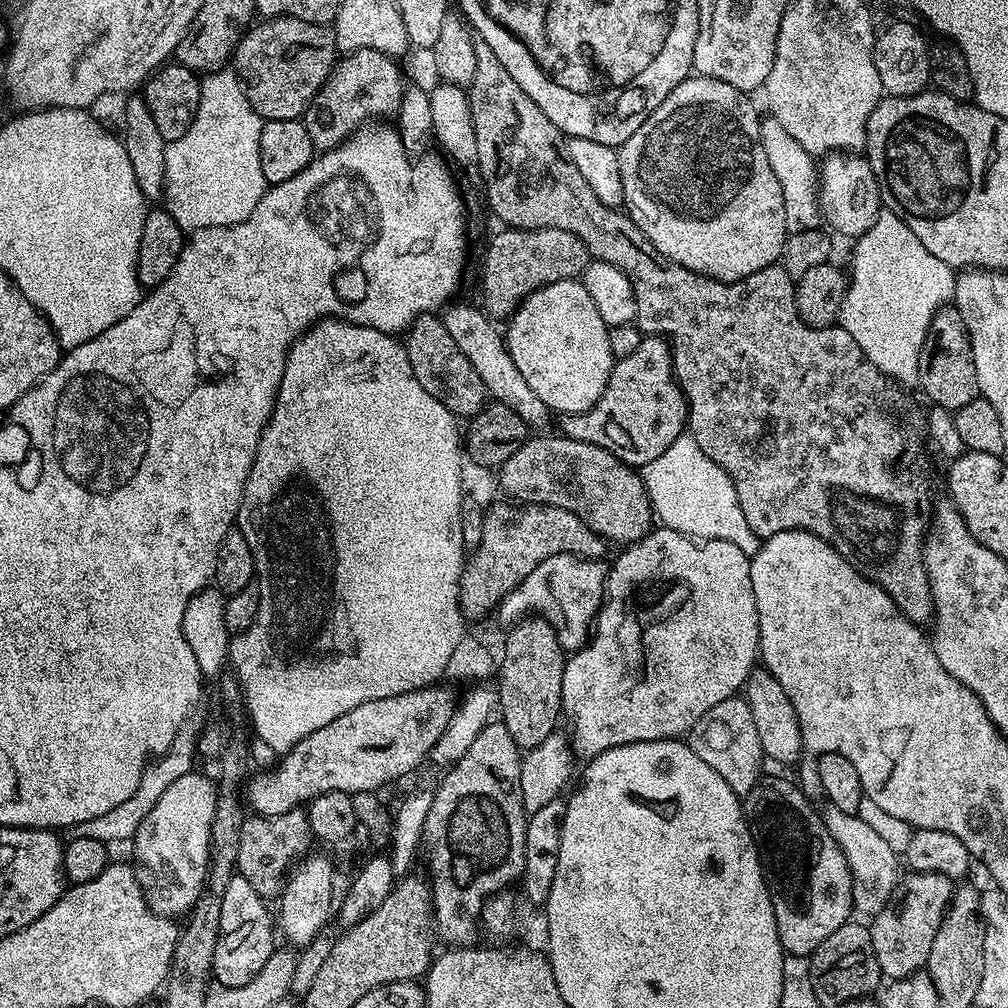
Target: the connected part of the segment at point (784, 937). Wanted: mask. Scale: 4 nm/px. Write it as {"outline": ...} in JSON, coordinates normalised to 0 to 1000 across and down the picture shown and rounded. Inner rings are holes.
{"outline":[[[761,770],[753,773],[747,783],[736,791],[738,811],[746,838],[754,845],[754,858],[764,895],[768,899],[768,915],[772,919],[774,937],[781,947],[802,950],[813,936],[831,923],[831,919],[842,916],[844,909],[841,908],[846,908],[843,859],[831,835],[823,831],[816,809],[806,803],[809,801],[797,790],[792,778],[785,773],[777,774],[774,770]]]}

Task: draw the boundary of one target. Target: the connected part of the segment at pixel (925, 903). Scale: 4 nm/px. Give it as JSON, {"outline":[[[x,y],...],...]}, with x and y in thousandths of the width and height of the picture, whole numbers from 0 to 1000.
{"outline":[[[905,865],[898,868],[892,878],[893,894],[891,889],[888,896],[864,910],[867,950],[871,950],[873,963],[882,973],[898,971],[920,957],[923,938],[927,938],[927,927],[931,927],[935,919],[945,884],[946,874],[937,867]]]}

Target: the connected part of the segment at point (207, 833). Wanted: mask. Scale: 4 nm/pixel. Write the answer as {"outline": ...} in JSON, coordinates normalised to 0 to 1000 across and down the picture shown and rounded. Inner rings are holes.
{"outline":[[[183,766],[173,771],[160,784],[151,803],[143,811],[138,811],[129,840],[135,844],[134,856],[141,865],[143,860],[147,897],[158,909],[182,910],[190,903],[202,884],[209,851],[209,817],[215,785],[216,778],[211,771],[209,774],[198,766]]]}

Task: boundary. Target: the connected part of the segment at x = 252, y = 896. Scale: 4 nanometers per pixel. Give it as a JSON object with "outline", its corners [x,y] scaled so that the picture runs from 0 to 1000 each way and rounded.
{"outline":[[[233,867],[228,871],[224,880],[224,887],[220,890],[219,915],[216,920],[215,938],[212,940],[209,967],[212,969],[213,975],[225,980],[244,978],[244,974],[248,974],[252,970],[252,966],[256,966],[256,962],[260,962],[260,958],[264,958],[268,946],[272,943],[272,937],[270,937],[272,909],[271,906],[270,909],[266,906],[266,901],[262,897],[265,897],[263,890],[258,889],[256,883],[252,883],[252,879],[248,879],[248,875],[244,875],[242,869]]]}

